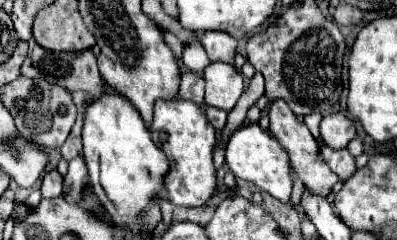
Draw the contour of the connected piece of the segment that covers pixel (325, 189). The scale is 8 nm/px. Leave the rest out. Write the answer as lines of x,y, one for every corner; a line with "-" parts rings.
275,100
269,104
269,120
271,120
271,126
269,126
269,132
281,142
285,144
289,156
291,156
291,164
293,164
293,172
301,176
301,180
307,184
307,190
321,196
321,198
327,198
331,194
331,188
339,182
339,178
329,172
329,166
325,164
325,160
321,160
321,150
319,150
319,144
317,140
311,136
309,128
305,126
305,122
301,118
297,118
291,108
285,104
285,100

